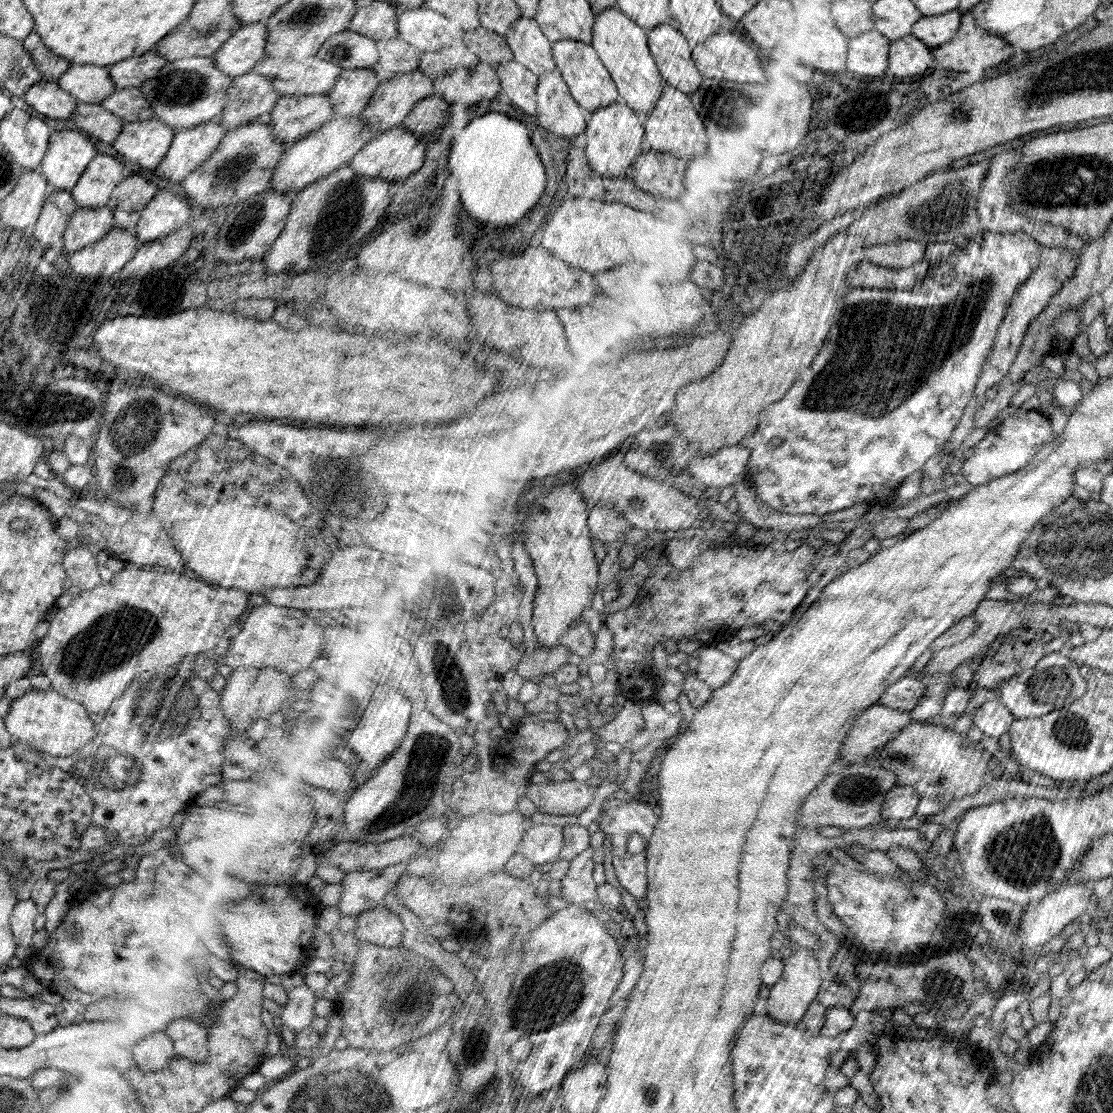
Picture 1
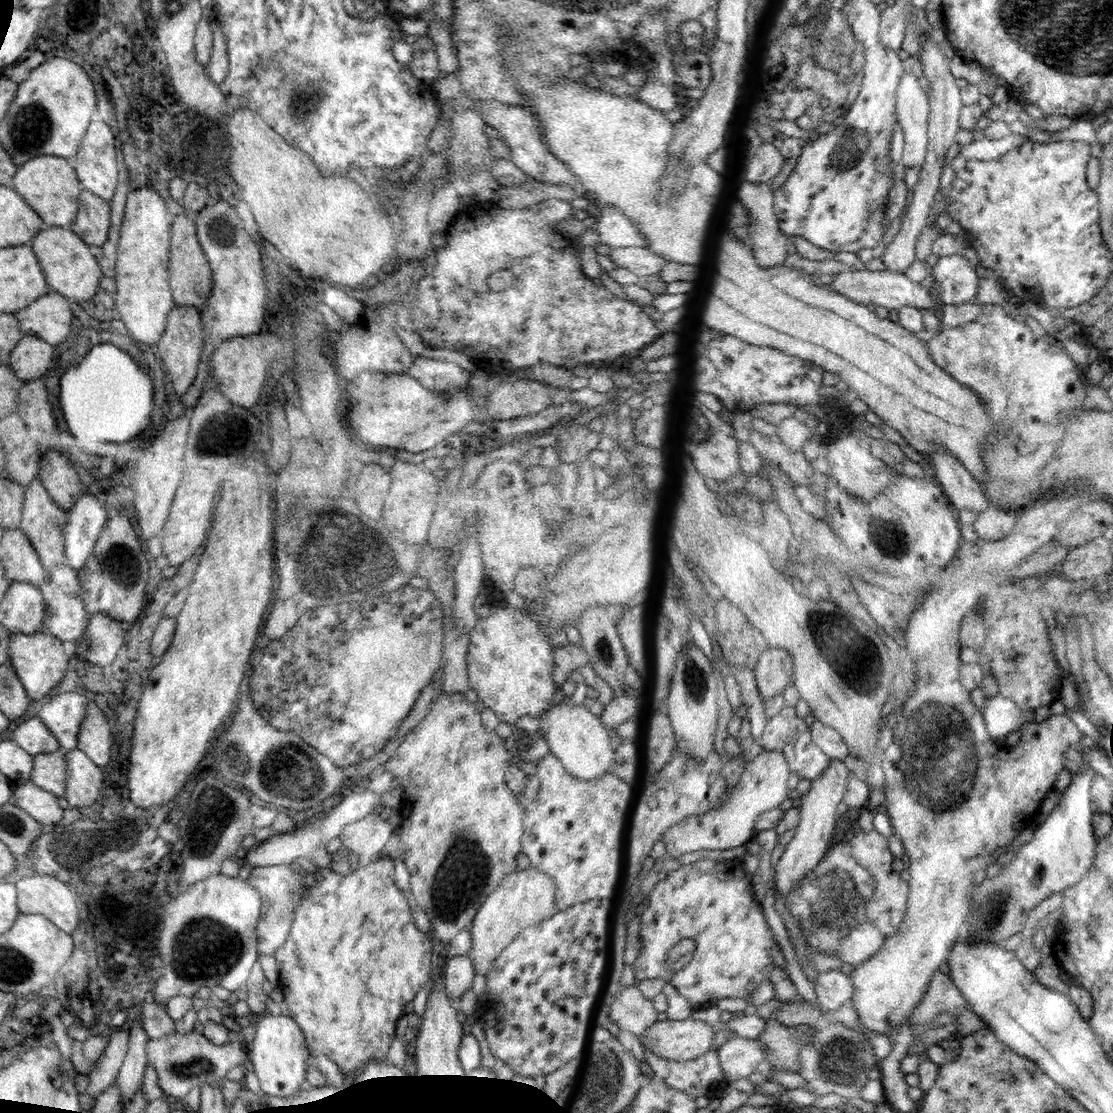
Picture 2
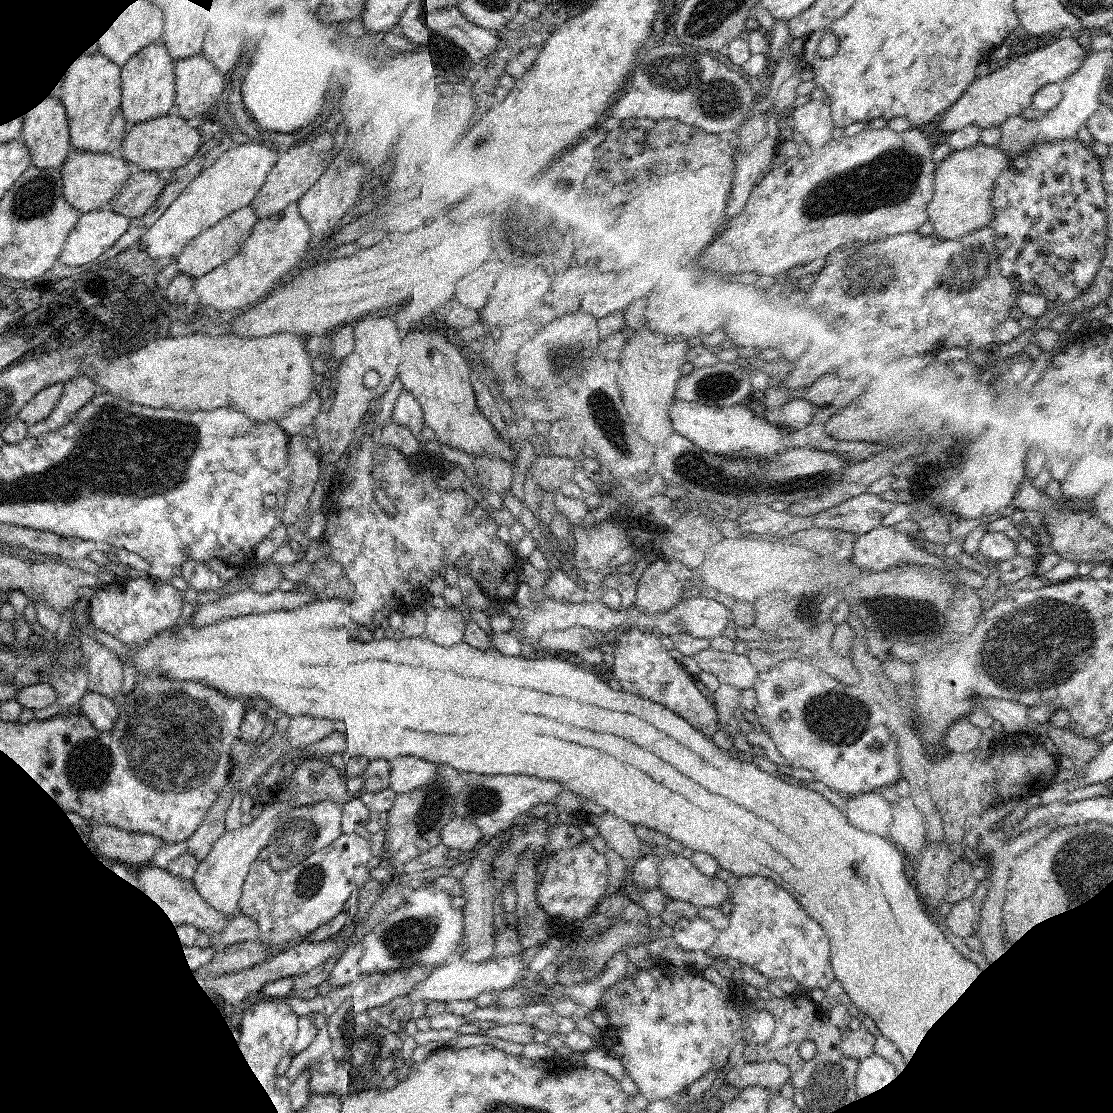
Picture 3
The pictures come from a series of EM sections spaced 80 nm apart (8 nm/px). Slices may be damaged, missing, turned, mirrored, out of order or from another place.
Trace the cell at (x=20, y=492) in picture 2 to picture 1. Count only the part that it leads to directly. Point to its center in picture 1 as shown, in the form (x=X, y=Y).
(x=397, y=57)

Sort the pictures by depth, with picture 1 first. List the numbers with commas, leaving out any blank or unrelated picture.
1, 3, 2

